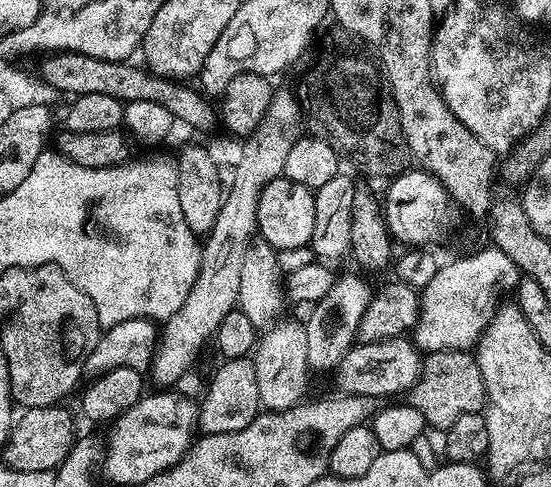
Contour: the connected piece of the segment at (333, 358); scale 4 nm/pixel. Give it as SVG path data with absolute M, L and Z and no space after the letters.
M355 274L344 278L336 277L329 292L320 302L310 307L311 315L305 318L307 327L307 365L312 371L330 371L338 365L356 341L355 332L365 314L365 308L371 303L373 286Z

